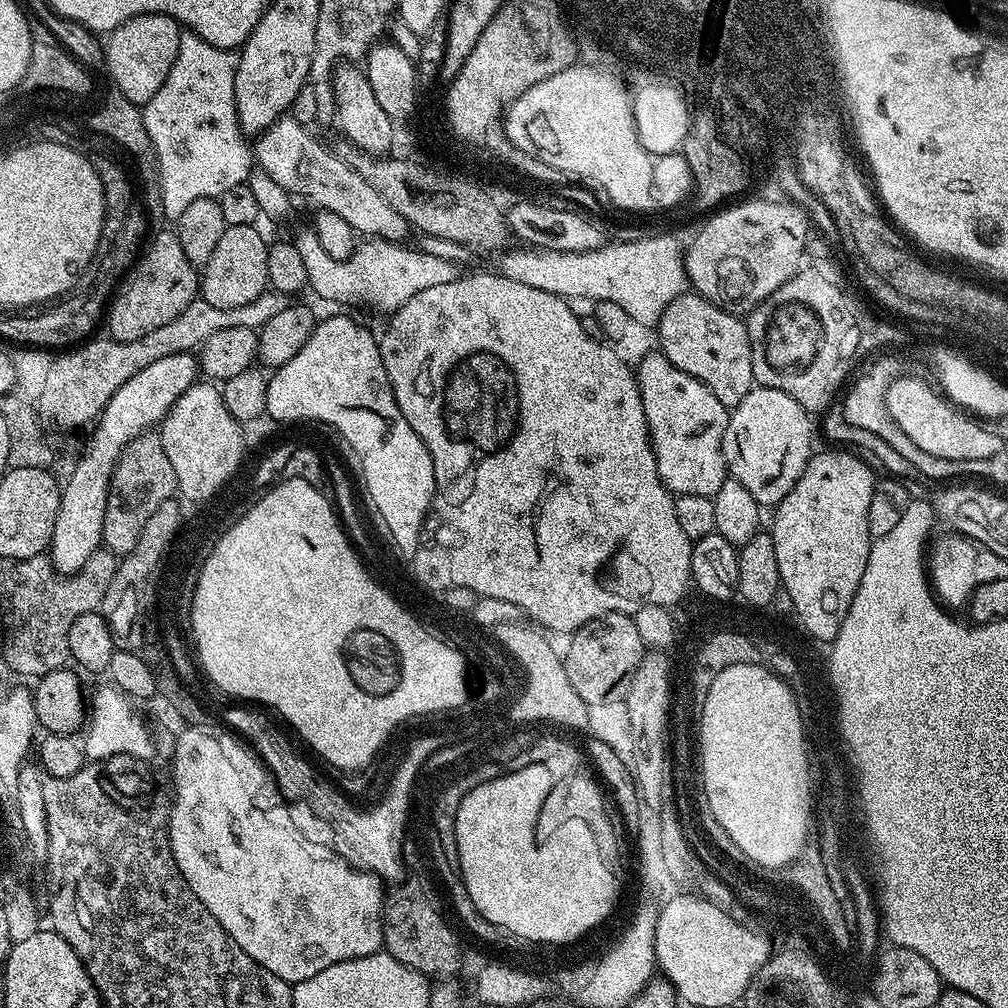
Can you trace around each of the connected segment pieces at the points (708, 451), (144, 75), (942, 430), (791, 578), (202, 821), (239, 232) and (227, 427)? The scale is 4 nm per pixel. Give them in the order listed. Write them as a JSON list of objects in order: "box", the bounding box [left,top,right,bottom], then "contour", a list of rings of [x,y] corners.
[{"box":[634,350,729,496],"contour":[[[653,350],[649,356],[642,357],[634,371],[662,482],[676,496],[715,496],[728,476],[722,438],[728,425],[729,409],[724,408],[711,390],[698,382],[698,378],[678,370],[678,366],[674,366],[674,362],[666,359],[659,350]]]},{"box":[104,14,182,105],"contour":[[[142,14],[122,22],[114,31],[107,33],[104,56],[111,60],[116,80],[133,100],[140,100],[146,105],[154,94],[158,94],[162,82],[166,82],[166,74],[170,74],[170,66],[174,66],[174,58],[178,58],[181,31],[182,25],[166,14]]]},{"box":[886,374,1002,460],"contour":[[[901,374],[889,383],[886,406],[890,410],[890,418],[902,426],[906,438],[910,438],[914,446],[926,450],[926,454],[934,454],[934,458],[951,460],[981,460],[998,454],[1002,443],[999,434],[991,427],[983,428],[979,419],[949,402],[935,388],[936,393],[926,381],[908,375]]]},{"box":[770,450,876,640],"contour":[[[827,450],[808,461],[790,494],[786,494],[786,498],[782,498],[782,502],[774,508],[776,517],[772,520],[770,535],[780,551],[780,572],[788,580],[790,597],[796,599],[798,615],[804,616],[810,629],[823,638],[835,640],[850,610],[850,602],[854,602],[854,594],[858,594],[862,574],[866,574],[866,562],[870,558],[873,541],[868,529],[870,498],[876,489],[872,477],[874,472],[859,455],[848,450]]]},{"box":[166,732,385,986],"contour":[[[189,732],[180,741],[180,756],[177,756],[177,764],[170,769],[172,788],[176,791],[176,797],[172,800],[172,813],[169,811],[166,816],[170,850],[174,854],[174,862],[182,878],[186,878],[190,890],[198,894],[198,902],[202,902],[202,906],[206,906],[206,910],[210,910],[210,914],[218,918],[218,926],[222,926],[222,930],[226,930],[226,934],[230,934],[230,938],[234,938],[234,942],[238,942],[238,946],[242,946],[242,950],[246,950],[246,954],[250,954],[254,962],[266,966],[270,974],[278,974],[278,978],[293,986],[298,982],[306,982],[306,978],[314,978],[314,974],[334,966],[334,962],[346,962],[350,958],[362,958],[366,954],[381,951],[384,947],[385,885],[379,885],[376,880],[368,880],[368,876],[356,876],[356,871],[348,872],[348,868],[344,868],[343,855],[335,856],[326,845],[304,836],[303,830],[296,825],[295,818],[288,813],[289,805],[281,802],[282,797],[276,787],[276,780],[263,760],[251,747],[243,743],[238,744],[233,735],[228,734],[224,738],[225,747],[216,744],[219,738],[212,740],[212,737],[204,736],[203,733]]]},{"box":[199,226,270,310],"contour":[[[227,226],[220,239],[210,253],[210,262],[202,266],[200,276],[199,295],[210,306],[218,306],[218,310],[234,310],[238,306],[246,306],[263,296],[268,288],[268,275],[266,274],[266,258],[270,247],[269,241],[264,241],[264,236],[256,226]]]},{"box":[158,383,241,496],"contour":[[[215,383],[190,385],[165,414],[158,428],[162,450],[166,450],[170,466],[174,466],[177,488],[184,487],[188,496],[208,496],[232,472],[240,459],[241,441],[240,432],[237,432],[240,425],[241,421],[226,410],[223,391]]]}]

